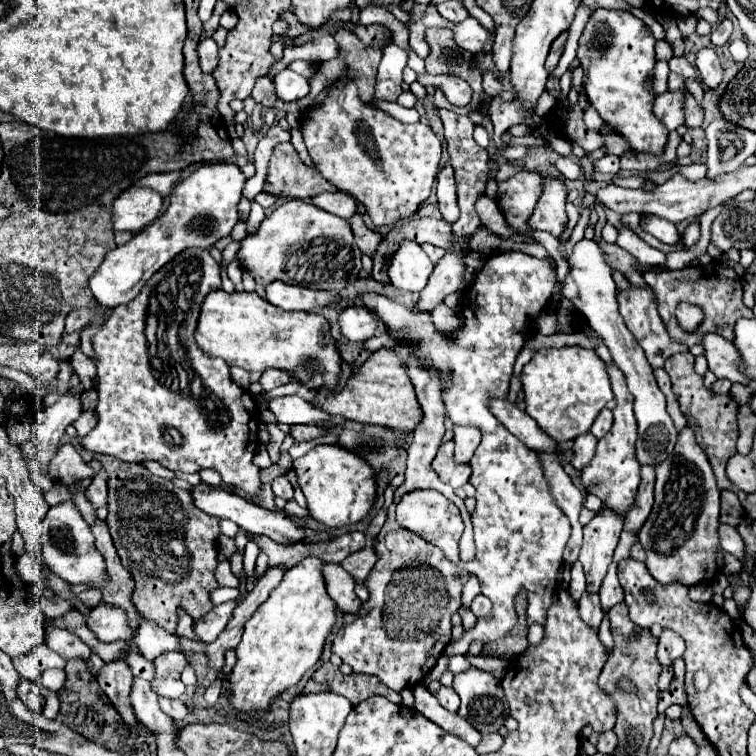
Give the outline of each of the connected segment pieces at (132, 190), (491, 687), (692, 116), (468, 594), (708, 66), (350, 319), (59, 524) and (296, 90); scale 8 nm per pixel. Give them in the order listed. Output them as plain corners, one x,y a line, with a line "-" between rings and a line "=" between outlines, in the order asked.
128,187
112,203
112,225
118,231
138,233
150,225
162,209
162,197
148,187
=
470,667
454,675
452,687
462,699
458,715
480,733
494,733
504,725
504,719
510,713
500,681
494,675
=
686,93
686,125
694,129
700,127
702,123
704,123
704,109
690,93
=
470,573
470,579
468,579
468,583
464,585
464,593
462,593
462,605
464,605
464,607
468,607
468,605
472,603
472,599
474,599
478,593
480,593
480,583
478,583
476,575
472,575
472,573
=
700,49
698,57
696,57
696,69
702,75
702,83
708,89
718,89
718,85
722,83
722,67
718,61
718,55
714,49
=
348,307
340,313
340,327
348,341
366,341
374,337
378,319
366,307
=
64,501
50,507
48,517
44,519
44,531
40,537
40,553
48,569
68,583
94,583
94,589
102,589
108,579
104,571
104,559
94,545
90,525
78,513
78,507
74,505
74,501
=
284,69
274,77
274,87
276,87
276,95
282,101
298,101
310,93
308,81
290,69

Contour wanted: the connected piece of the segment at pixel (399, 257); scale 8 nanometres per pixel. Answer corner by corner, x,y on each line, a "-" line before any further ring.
404,241
388,265
392,285
404,291
422,291
434,271
434,263
414,241

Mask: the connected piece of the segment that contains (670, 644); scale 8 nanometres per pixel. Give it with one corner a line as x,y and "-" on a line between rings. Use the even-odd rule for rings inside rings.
664,629
658,643
658,661
662,665
672,665
672,661
682,655
684,655
684,639
678,637
676,631

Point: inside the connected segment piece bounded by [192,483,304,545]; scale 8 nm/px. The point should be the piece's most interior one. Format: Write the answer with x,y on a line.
277,525

